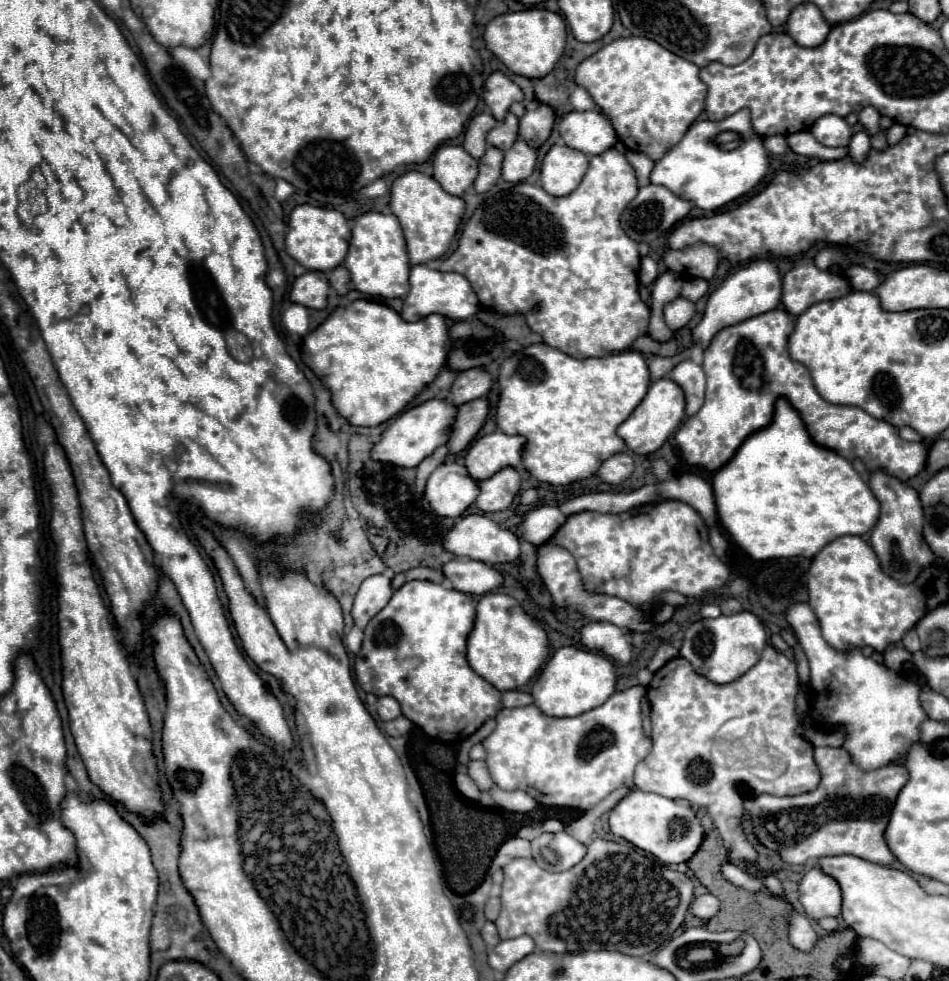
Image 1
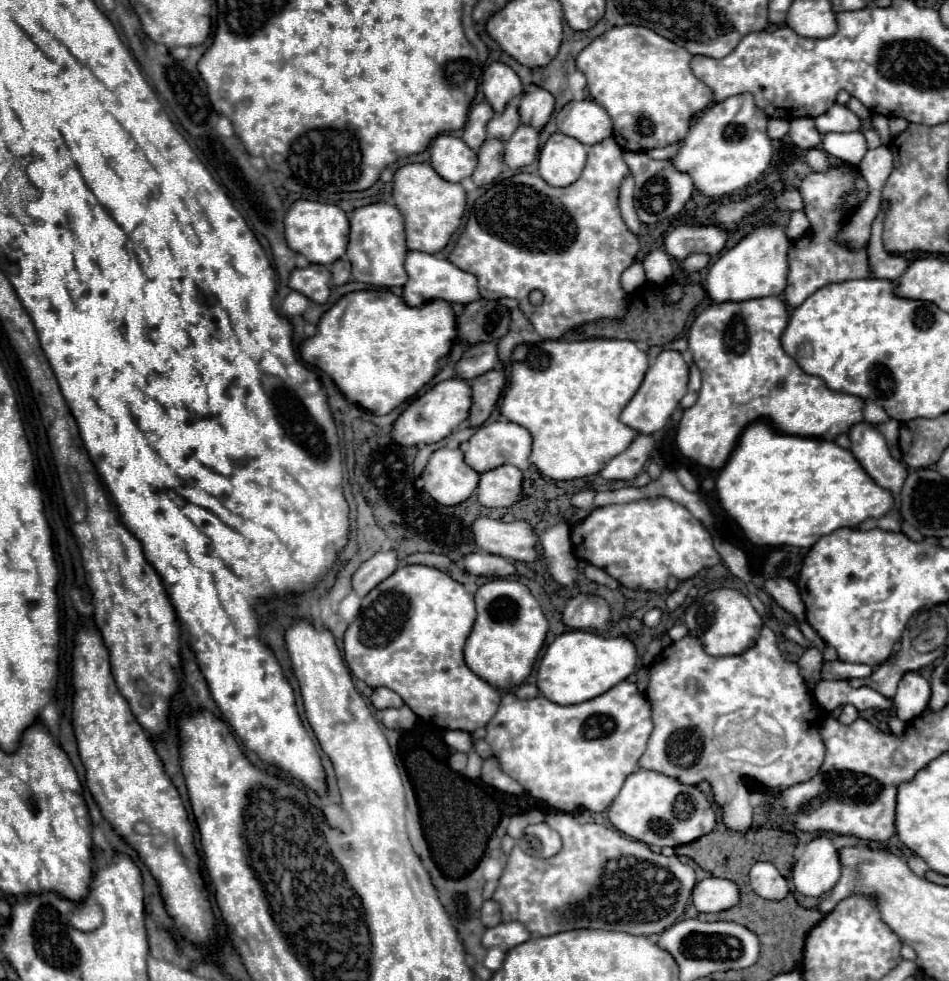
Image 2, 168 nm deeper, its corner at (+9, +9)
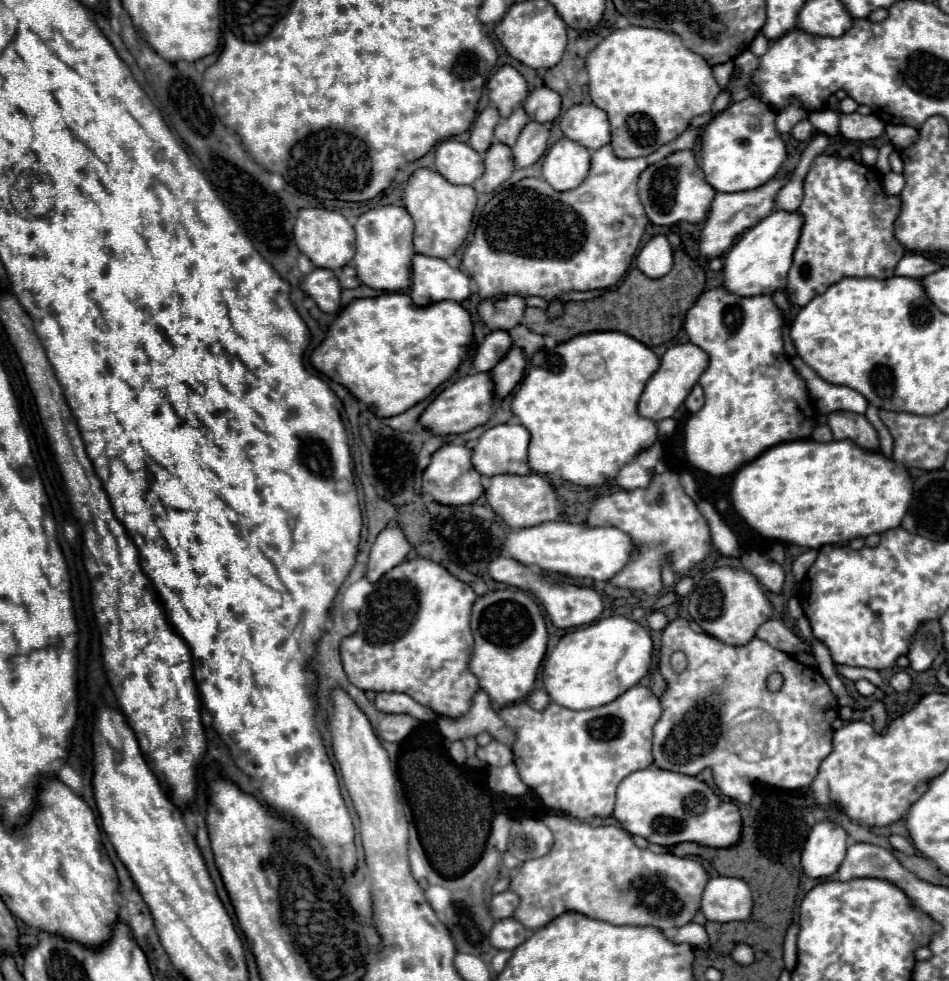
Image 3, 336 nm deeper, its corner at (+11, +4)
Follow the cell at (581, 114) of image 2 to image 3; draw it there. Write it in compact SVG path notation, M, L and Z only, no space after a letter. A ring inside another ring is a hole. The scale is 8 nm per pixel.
M577 104L561 118L561 130L569 140L583 144L587 150L597 150L611 142L607 114L595 104Z

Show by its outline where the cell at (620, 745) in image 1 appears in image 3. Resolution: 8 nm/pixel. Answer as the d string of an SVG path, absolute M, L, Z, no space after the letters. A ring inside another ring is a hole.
M633 686L617 700L591 708L591 710L569 710L551 702L543 712L535 712L525 702L499 710L499 716L517 732L513 746L515 764L521 780L537 792L545 806L571 814L573 818L585 820L591 816L611 816L615 806L615 792L619 782L631 772L649 768L653 764L653 726L661 718L661 702L647 686Z

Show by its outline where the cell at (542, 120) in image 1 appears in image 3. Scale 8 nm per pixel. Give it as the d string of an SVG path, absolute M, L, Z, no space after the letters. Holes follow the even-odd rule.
M541 86L527 96L527 100L523 102L523 108L529 114L529 120L543 122L543 124L553 122L561 110L561 96L551 88Z

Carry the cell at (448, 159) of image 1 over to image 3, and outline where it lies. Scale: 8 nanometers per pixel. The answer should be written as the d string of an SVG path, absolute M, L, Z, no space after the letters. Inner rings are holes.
M443 140L435 146L435 170L451 184L473 184L483 176L483 156L465 142Z

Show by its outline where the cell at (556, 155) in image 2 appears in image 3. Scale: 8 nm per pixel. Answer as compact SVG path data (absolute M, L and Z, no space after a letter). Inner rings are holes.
M561 138L545 154L543 178L555 190L561 192L573 190L587 178L589 164L591 164L591 152L585 146L569 138Z

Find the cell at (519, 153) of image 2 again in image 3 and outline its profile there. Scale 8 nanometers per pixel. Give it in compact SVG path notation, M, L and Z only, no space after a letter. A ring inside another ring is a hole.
M529 122L523 128L521 136L517 138L517 144L513 146L513 156L515 156L517 166L525 168L525 166L535 164L545 152L547 140L549 140L549 124Z

